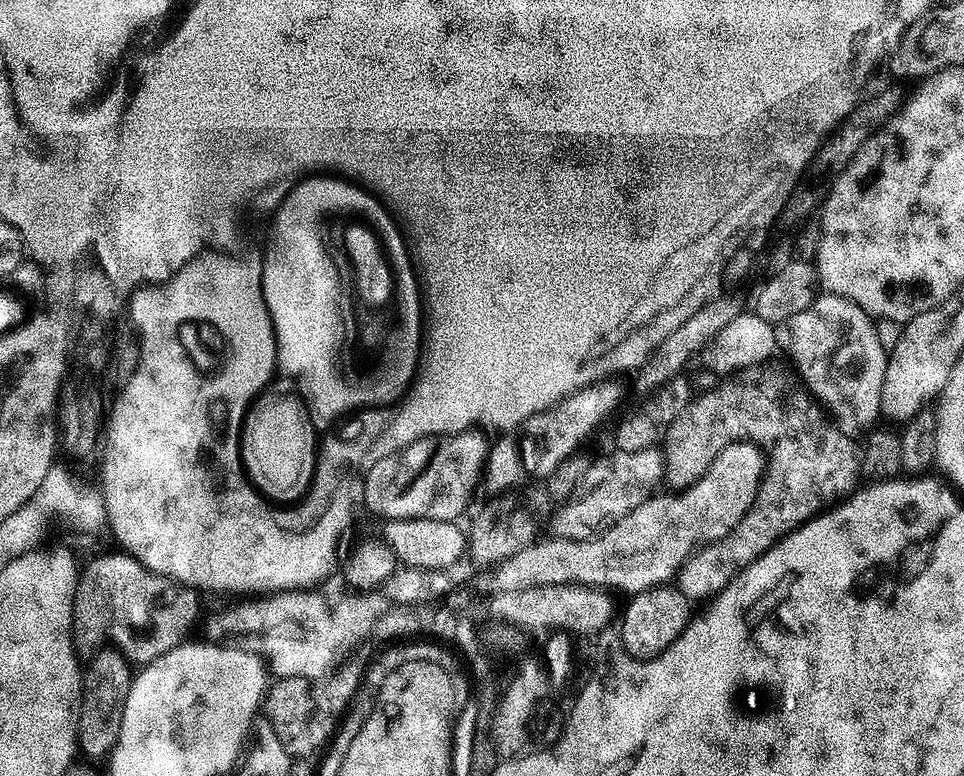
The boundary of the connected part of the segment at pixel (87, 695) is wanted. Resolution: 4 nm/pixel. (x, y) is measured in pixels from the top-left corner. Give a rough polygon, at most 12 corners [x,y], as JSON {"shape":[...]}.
{"shape":[[115,646],[83,665],[76,739],[107,757],[118,742],[133,665]]}

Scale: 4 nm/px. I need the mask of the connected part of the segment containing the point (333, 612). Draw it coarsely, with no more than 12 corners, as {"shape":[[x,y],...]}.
{"shape":[[380,590],[244,598],[213,641],[321,679],[390,605]]}

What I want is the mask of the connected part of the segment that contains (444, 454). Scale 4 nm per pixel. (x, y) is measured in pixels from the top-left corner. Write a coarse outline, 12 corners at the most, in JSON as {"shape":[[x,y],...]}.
{"shape":[[415,440],[367,465],[365,506],[385,521],[459,521],[490,440]]}

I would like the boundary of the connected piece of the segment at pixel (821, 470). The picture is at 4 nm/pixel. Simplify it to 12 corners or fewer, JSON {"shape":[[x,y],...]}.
{"shape":[[791,367],[693,395],[663,429],[683,490],[731,444],[766,461],[742,522],[676,573],[711,601],[851,496],[857,441]]}

